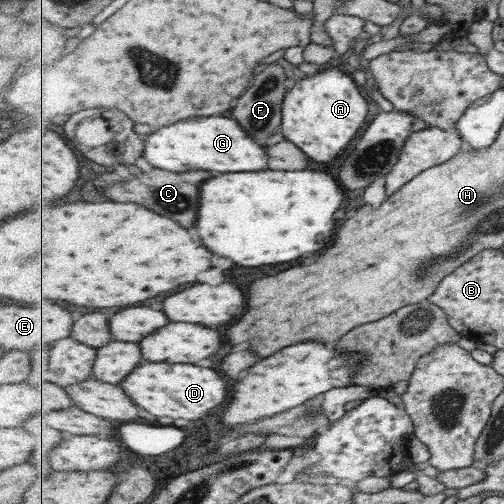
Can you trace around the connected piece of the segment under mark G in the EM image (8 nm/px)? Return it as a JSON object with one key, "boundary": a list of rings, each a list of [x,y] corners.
{"boundary":[[[229,115],[199,116],[199,118],[183,119],[175,124],[157,129],[144,137],[144,158],[153,166],[173,172],[201,170],[217,170],[217,172],[253,172],[267,168],[267,150],[259,146],[245,130]]]}

